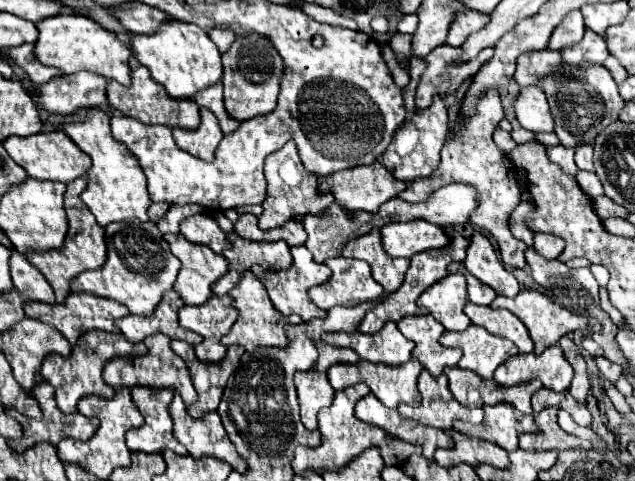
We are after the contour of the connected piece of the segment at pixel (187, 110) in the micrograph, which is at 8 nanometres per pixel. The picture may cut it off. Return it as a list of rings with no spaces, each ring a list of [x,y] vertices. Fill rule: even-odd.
[[[136,66],[130,74],[132,84],[120,86],[116,80],[108,82],[108,102],[112,108],[120,110],[124,116],[130,118],[138,118],[144,124],[164,124],[168,128],[186,128],[186,130],[196,130],[198,122],[200,122],[200,106],[192,100],[192,102],[176,102],[176,98],[168,98],[168,94],[164,94],[164,88],[160,84],[156,84],[156,80],[152,80],[150,72],[144,66]]]

